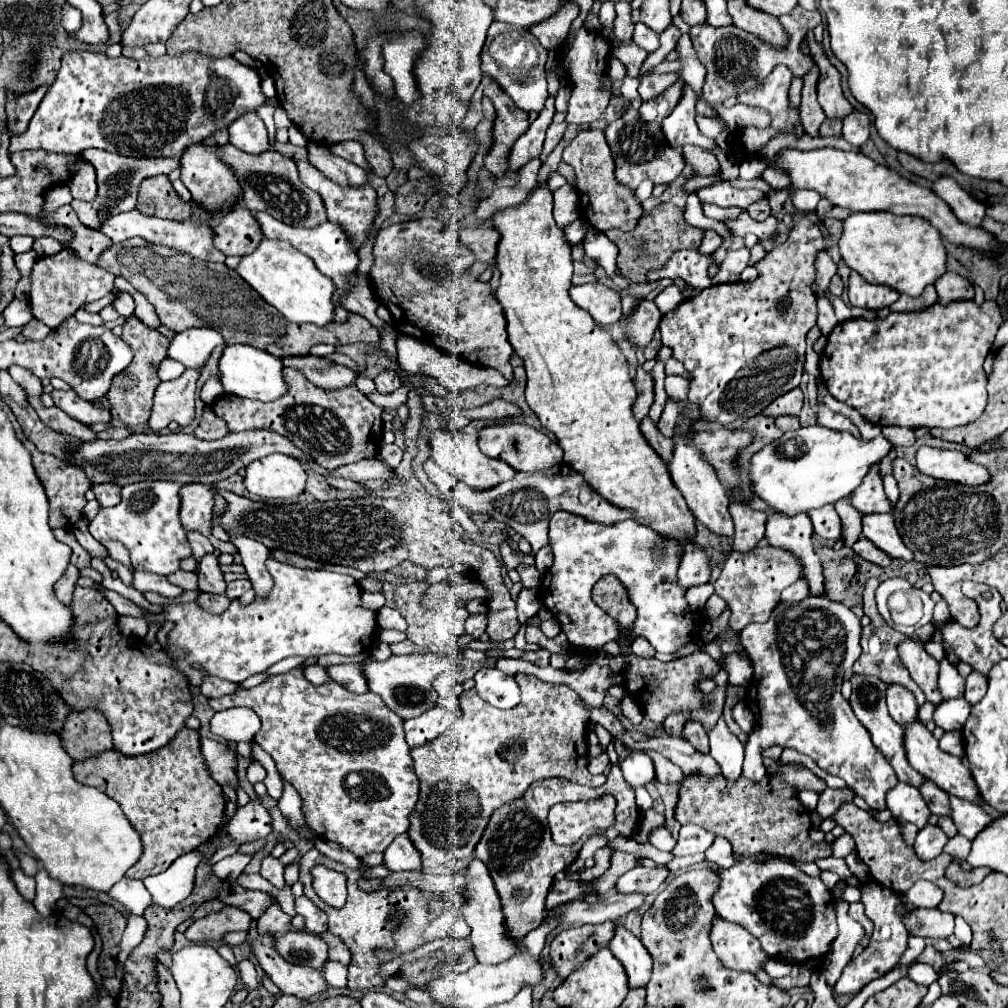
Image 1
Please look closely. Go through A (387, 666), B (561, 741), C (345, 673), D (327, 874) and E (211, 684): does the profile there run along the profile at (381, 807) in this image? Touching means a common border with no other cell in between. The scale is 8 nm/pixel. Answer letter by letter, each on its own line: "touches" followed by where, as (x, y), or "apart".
A: touches (386, 705)
B: touches (418, 788)
C: touches (348, 689)
D: apart
E: touches (224, 695)

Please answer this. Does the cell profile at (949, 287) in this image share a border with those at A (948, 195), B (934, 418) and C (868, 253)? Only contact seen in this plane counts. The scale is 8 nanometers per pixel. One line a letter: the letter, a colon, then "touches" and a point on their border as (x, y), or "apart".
A: apart
B: touches (954, 301)
C: touches (941, 276)

